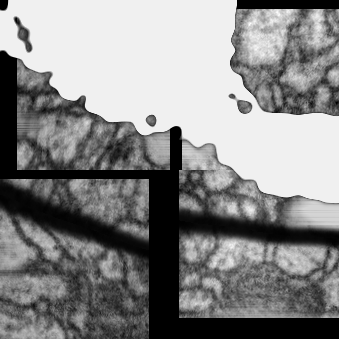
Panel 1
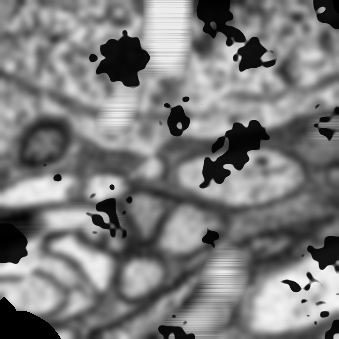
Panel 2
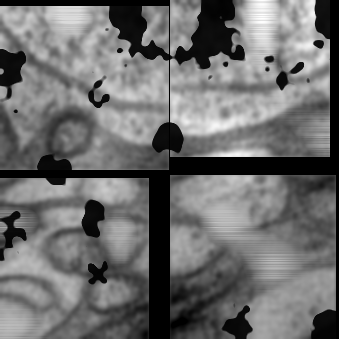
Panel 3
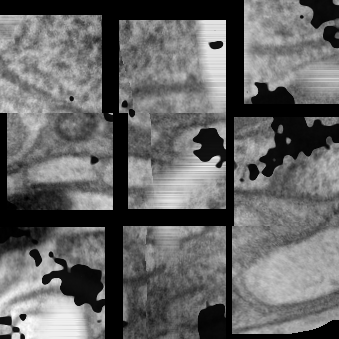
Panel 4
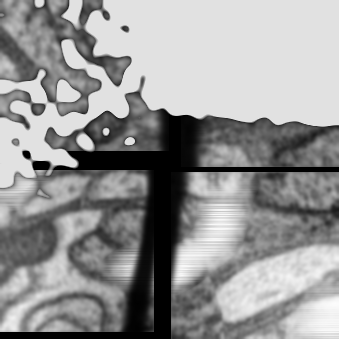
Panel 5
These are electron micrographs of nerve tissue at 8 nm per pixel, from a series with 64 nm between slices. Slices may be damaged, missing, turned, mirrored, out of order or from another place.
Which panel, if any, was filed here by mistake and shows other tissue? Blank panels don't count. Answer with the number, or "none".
1

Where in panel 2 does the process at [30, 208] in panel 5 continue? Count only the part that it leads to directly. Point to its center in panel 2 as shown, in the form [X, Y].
[38, 191]

